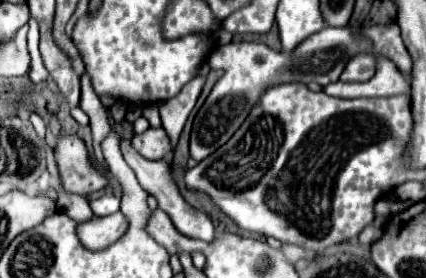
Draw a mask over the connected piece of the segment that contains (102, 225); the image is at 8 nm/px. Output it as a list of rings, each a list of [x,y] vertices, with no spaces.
[[[122,212],[104,216],[104,218],[94,216],[92,220],[78,224],[78,234],[80,234],[82,244],[92,250],[108,248],[120,236],[124,236],[126,230],[128,230],[128,220]]]

